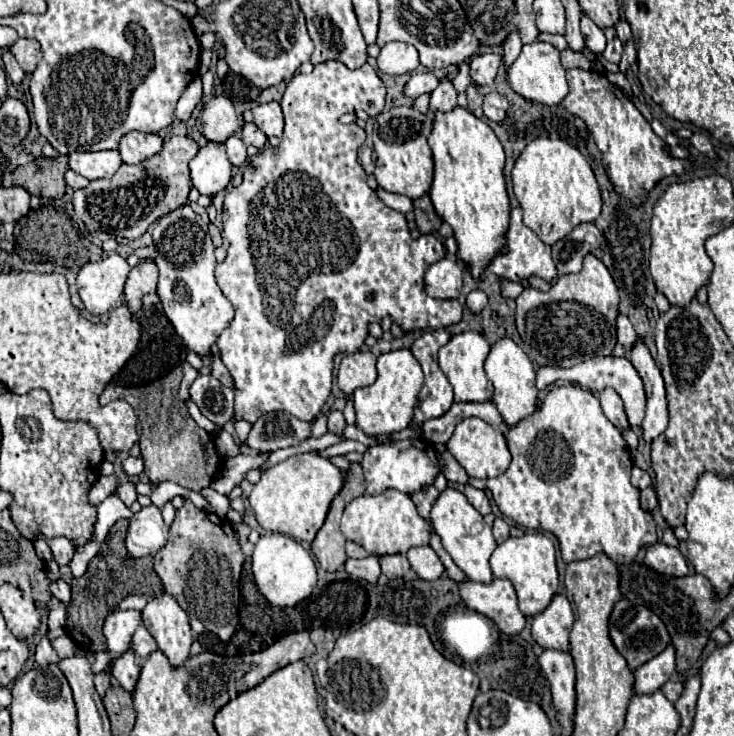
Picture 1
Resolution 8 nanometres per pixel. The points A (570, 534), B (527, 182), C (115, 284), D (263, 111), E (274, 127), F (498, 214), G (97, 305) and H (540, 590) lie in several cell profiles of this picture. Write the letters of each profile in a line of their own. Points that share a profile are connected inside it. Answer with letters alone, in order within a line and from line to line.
A
B
C G
D E
F
H

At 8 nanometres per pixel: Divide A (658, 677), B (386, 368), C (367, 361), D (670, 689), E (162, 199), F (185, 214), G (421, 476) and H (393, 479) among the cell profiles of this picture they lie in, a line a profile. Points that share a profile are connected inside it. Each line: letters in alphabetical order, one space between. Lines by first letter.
A
B
C
D
E
F
G H

